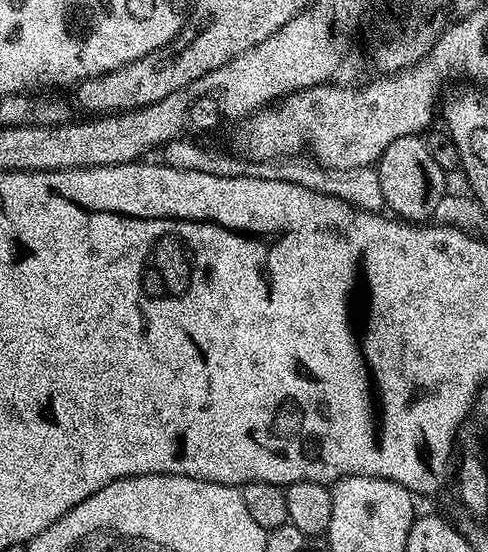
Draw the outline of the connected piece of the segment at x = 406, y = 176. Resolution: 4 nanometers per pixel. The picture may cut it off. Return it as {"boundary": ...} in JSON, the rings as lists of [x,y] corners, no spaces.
{"boundary":[[[411,134],[402,136],[402,140],[394,140],[394,144],[390,144],[386,152],[382,152],[378,169],[385,207],[395,217],[405,222],[424,224],[435,215],[438,204],[446,193],[446,171],[438,168],[438,163],[434,156],[430,156],[430,148],[423,137]]]}

